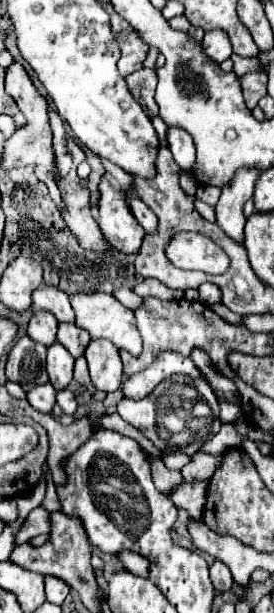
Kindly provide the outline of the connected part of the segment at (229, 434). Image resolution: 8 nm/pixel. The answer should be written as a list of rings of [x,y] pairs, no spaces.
[[[223,424],[221,430],[209,442],[203,444],[201,452],[203,454],[211,454],[211,456],[223,454],[227,448],[231,448],[231,444],[241,444],[241,438],[237,436],[233,424]]]

